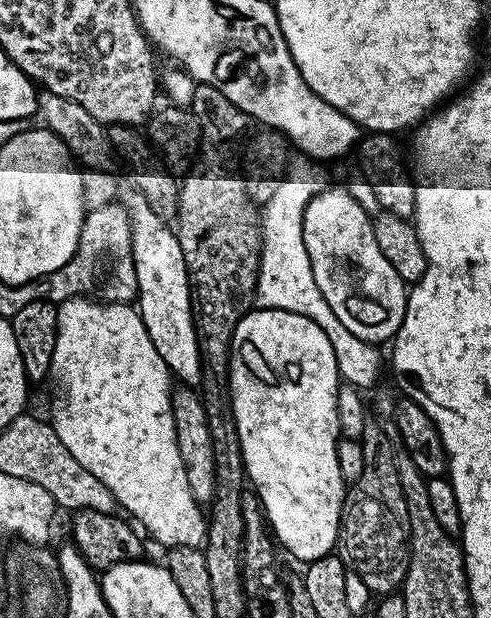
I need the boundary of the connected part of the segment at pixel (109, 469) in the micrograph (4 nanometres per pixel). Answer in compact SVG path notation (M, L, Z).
M78 297L67 299L60 304L57 309L59 317L59 329L57 330L57 340L55 341L55 353L53 354L53 366L51 368L52 378L57 378L57 396L53 399L53 417L51 417L52 427L67 445L72 456L86 467L92 476L97 477L100 482L107 485L107 488L114 494L117 506L126 516L132 517L140 526L145 526L144 534L154 539L157 543L162 543L165 549L179 546L200 548L205 541L205 529L207 526L207 515L197 504L195 497L191 493L191 485L187 483L187 469L183 469L183 457L179 457L179 445L175 441L175 421L173 420L173 391L169 368L162 364L159 353L155 345L151 345L151 337L147 333L147 325L143 325L138 312L133 310L128 303L103 303L94 301L89 297Z

